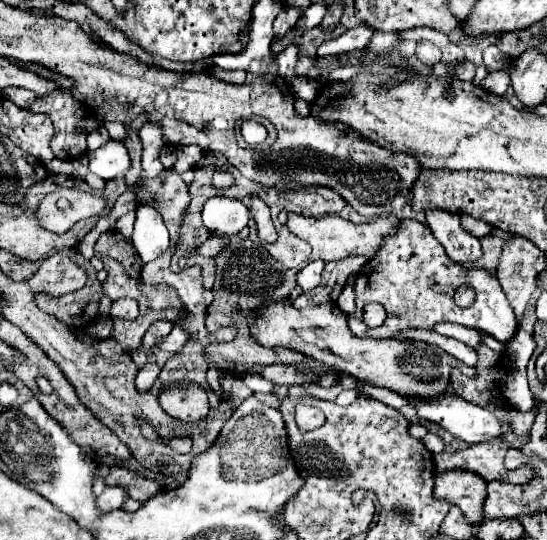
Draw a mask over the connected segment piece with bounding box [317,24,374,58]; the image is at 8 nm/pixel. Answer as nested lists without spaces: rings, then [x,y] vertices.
[[[360,24],[355,28],[348,29],[338,38],[324,42],[317,50],[317,57],[322,57],[323,53],[333,53],[340,51],[340,55],[347,54],[353,50],[364,48],[370,41],[374,30],[365,24]]]

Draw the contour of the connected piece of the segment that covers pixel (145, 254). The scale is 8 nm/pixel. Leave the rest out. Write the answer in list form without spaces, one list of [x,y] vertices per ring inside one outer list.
[[[149,205],[137,207],[137,221],[131,241],[143,263],[149,263],[165,253],[165,249],[169,247],[169,231],[157,209]]]

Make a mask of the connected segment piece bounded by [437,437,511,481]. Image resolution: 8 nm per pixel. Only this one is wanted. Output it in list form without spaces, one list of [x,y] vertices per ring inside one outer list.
[[[497,437],[493,441],[477,443],[463,451],[457,451],[457,453],[439,453],[437,455],[437,471],[441,473],[445,469],[461,467],[461,469],[469,469],[469,471],[477,473],[485,481],[503,479],[507,475],[503,459],[505,459],[505,453],[509,447],[511,445],[503,437]]]

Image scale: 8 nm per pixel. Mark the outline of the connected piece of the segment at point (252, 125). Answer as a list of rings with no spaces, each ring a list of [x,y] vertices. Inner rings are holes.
[[[243,121],[241,123],[241,135],[245,137],[247,143],[261,143],[267,139],[267,131],[263,125],[255,121]]]

